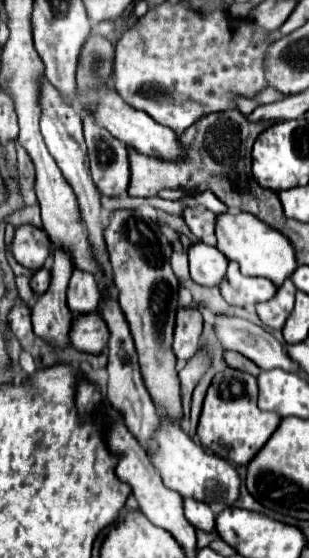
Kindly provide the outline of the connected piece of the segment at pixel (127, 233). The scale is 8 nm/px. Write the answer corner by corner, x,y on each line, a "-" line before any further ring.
115,210
111,214
111,222
105,230
105,244
111,260
111,270
113,270
113,284
119,290
119,304
125,312
125,318
129,322
135,348
139,354
139,364
141,364
141,374
143,382
155,402
163,404
163,416
181,420
181,398
179,398
179,378
175,370
175,354
171,348
173,342
173,326
175,326
175,312
177,312
177,292
179,292
179,280
175,278
171,270
171,254
173,248
161,234
161,228
157,222
151,218
143,218
137,210

